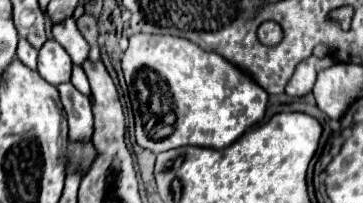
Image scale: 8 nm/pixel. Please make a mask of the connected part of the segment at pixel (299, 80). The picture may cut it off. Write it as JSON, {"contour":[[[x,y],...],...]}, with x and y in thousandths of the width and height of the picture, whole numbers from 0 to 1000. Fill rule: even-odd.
{"contour":[[[854,276],[854,286],[832,296],[832,315],[821,315],[821,335],[810,345],[810,374],[799,384],[799,404],[788,424],[788,463],[799,463],[799,473],[837,473],[837,463],[848,463],[860,443],[860,424],[865,424],[871,365],[887,335],[904,335],[923,305],[926,296],[917,276],[898,276],[898,286]]]}

